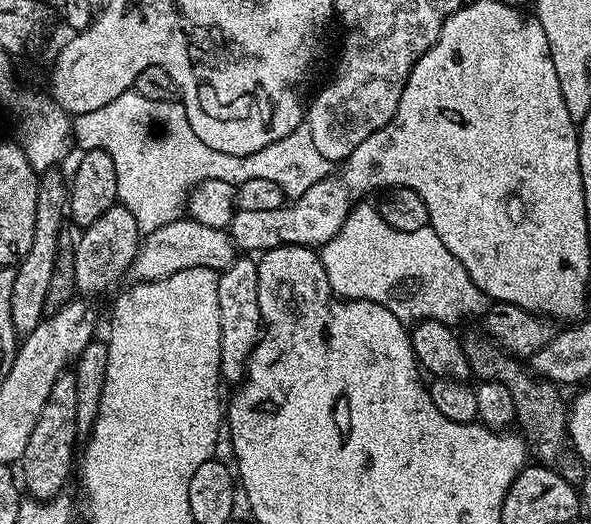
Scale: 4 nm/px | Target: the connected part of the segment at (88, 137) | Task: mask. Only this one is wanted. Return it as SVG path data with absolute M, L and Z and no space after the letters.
M131 91L116 95L112 103L107 103L96 111L84 111L73 118L74 144L79 150L99 149L112 155L112 164L116 166L118 201L128 211L132 211L132 219L136 219L143 234L179 220L187 208L191 191L208 180L208 169L212 167L210 161L198 163L190 149L182 151L178 145L172 145L172 137L166 135L168 125L164 125L164 113L168 113L166 109L170 109L166 107L166 101L156 103L156 99L144 99L144 95Z

